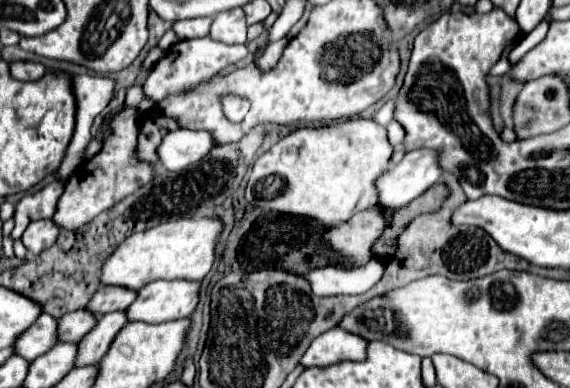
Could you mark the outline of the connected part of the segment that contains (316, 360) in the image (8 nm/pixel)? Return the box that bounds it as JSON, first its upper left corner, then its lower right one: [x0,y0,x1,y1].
[299,327,367,369]

